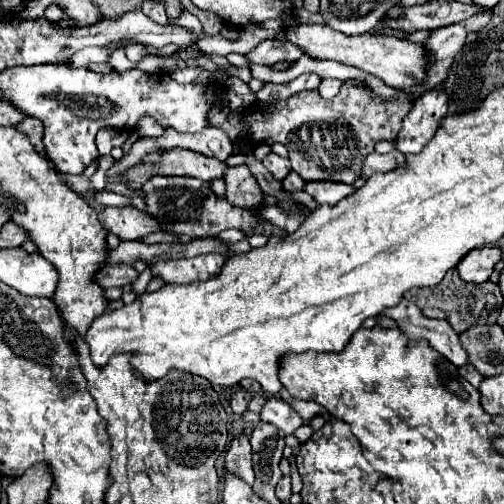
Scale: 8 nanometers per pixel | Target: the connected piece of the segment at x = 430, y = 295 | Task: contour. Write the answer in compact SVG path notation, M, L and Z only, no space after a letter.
M449 270L443 278L443 282L439 282L437 286L429 286L429 288L411 288L405 292L405 296L409 300L413 300L419 308L439 308L447 314L447 322L451 324L451 328L461 334L463 330L467 330L473 324L495 324L499 318L499 310L503 304L503 294L501 288L493 282L483 282L483 284L469 284L463 282L457 274L457 270Z

